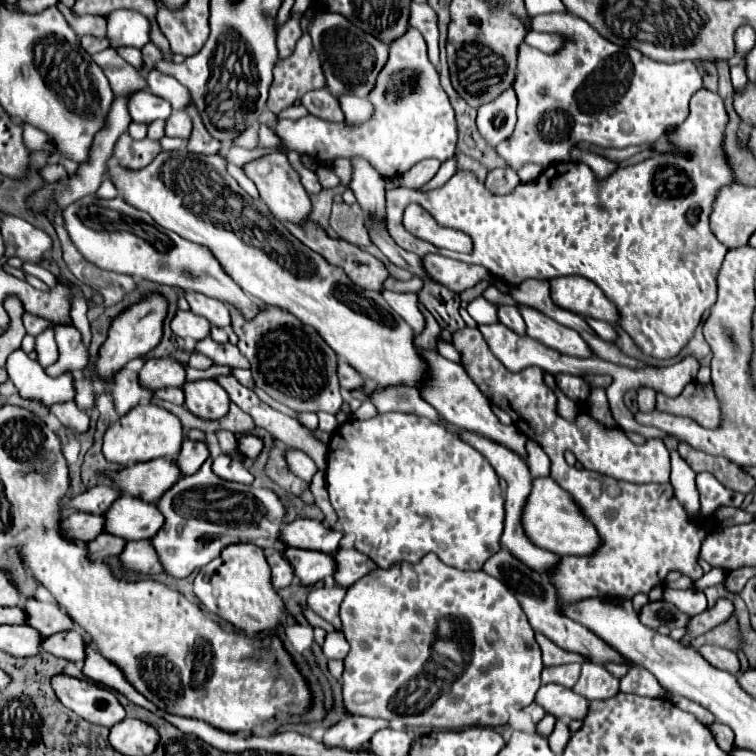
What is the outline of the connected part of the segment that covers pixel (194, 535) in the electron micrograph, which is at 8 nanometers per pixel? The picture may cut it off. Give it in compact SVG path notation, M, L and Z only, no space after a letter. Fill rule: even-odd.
M192 429L188 435L192 440L205 442L210 455L199 472L181 478L157 502L159 510L165 516L165 524L153 538L153 546L161 558L165 572L175 578L187 578L195 568L201 568L215 560L223 548L239 542L251 542L263 550L273 548L285 552L287 546L279 534L287 510L281 498L269 488L221 480L211 468L213 460L222 454L215 434Z

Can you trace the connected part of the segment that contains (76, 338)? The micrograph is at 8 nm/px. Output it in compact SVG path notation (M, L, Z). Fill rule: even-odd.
M59 325L55 328L55 340L61 348L57 364L47 368L51 376L61 376L65 372L81 375L89 362L89 348L83 344L81 332L72 325Z

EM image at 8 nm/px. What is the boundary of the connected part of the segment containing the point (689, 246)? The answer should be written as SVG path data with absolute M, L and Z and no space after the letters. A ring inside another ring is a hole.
M702 88L691 98L691 112L687 120L679 126L677 132L667 134L669 140L673 140L679 148L693 150L693 158L655 156L635 166L617 170L603 182L597 182L591 168L583 162L557 162L547 166L539 178L531 182L521 182L507 196L491 194L473 172L461 170L449 182L435 190L389 190L387 230L389 236L407 252L417 254L419 258L431 252L435 254L437 248L433 244L411 236L403 228L401 220L405 206L417 202L425 210L429 210L441 226L461 230L471 236L471 254L457 254L447 250L447 258L467 264L479 264L499 280L509 282L509 286L519 286L523 280L529 278L551 280L560 276L583 276L595 282L617 306L621 314L619 324L645 354L653 358L673 358L693 338L703 312L709 310L717 300L717 272L727 254L727 248L713 236L709 228L709 214L717 190L733 180L721 152L725 124L727 112L723 100L718 93Z

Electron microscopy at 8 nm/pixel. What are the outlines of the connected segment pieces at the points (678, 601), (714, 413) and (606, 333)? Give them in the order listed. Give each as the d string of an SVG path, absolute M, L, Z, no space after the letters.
M665 588L663 600L675 604L681 612L685 612L689 616L697 616L697 614L707 610L707 598L705 598L705 594L701 590L673 590L673 588Z
M689 382L683 392L675 398L657 392L657 410L695 418L695 422L703 428L719 428L721 426L721 402L713 390L713 384Z
M587 318L587 322L593 326L593 330L595 330L603 340L607 340L607 342L615 342L615 340L617 340L617 332L615 332L615 328L613 328L611 324L601 322L601 320L593 320L593 318Z

